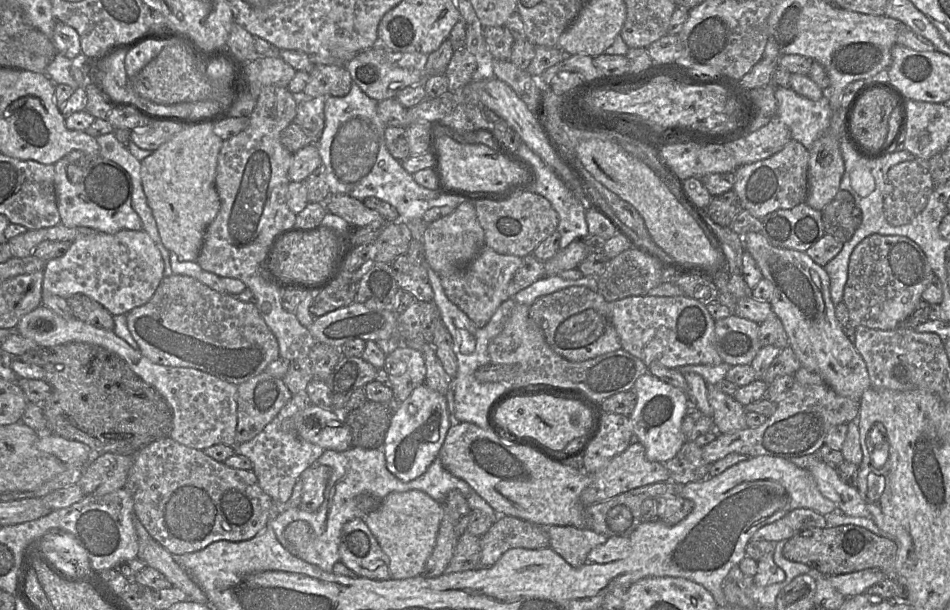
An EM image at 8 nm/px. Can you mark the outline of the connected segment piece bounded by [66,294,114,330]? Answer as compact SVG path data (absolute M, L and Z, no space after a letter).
M74 294L66 299L73 317L95 327L113 330L113 315L100 303L85 294Z

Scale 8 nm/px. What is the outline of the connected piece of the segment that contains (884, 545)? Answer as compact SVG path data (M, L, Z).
M848 524L838 527L810 527L799 530L787 540L782 553L786 559L805 564L825 576L876 568L885 574L886 579L901 585L895 567L896 543L885 536L878 536L860 526Z

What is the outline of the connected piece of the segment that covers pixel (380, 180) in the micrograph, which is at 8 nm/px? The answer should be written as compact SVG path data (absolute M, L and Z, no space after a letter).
M352 81L351 89L346 96L344 96L344 97L327 96L326 97L325 104L324 104L324 119L325 119L324 129L322 131L322 134L321 134L319 140L314 143L316 143L316 145L317 145L317 148L318 148L321 160L322 160L322 164L325 166L325 169L326 169L326 181L329 186L330 195L343 194L343 195L348 195L353 198L356 198L360 201L363 201L364 199L366 199L368 197L379 198L379 199L391 204L392 206L394 206L400 215L400 219L403 221L408 221L410 219L415 219L415 218L422 218L424 213L432 207L442 207L442 206L457 207L459 204L461 204L465 201L474 202L474 201L462 198L462 197L440 194L436 190L430 190L428 188L425 188L425 187L419 185L414 180L412 174L408 173L403 168L401 161L399 161L395 157L393 157L386 147L385 137L384 137L386 125L382 122L382 120L380 119L380 117L378 115L378 111L377 111L378 102L379 101L367 96L356 84L354 84L353 81Z

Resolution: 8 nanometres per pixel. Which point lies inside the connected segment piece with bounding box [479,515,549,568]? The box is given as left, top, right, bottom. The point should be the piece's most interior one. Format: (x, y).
(507, 532)

